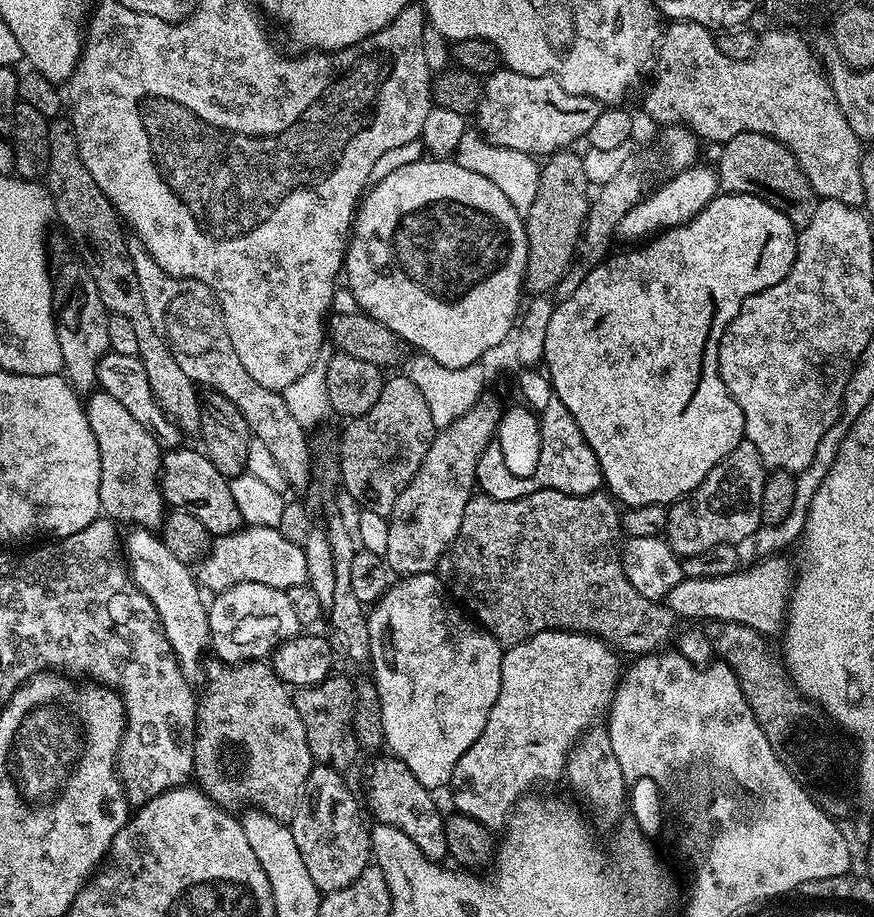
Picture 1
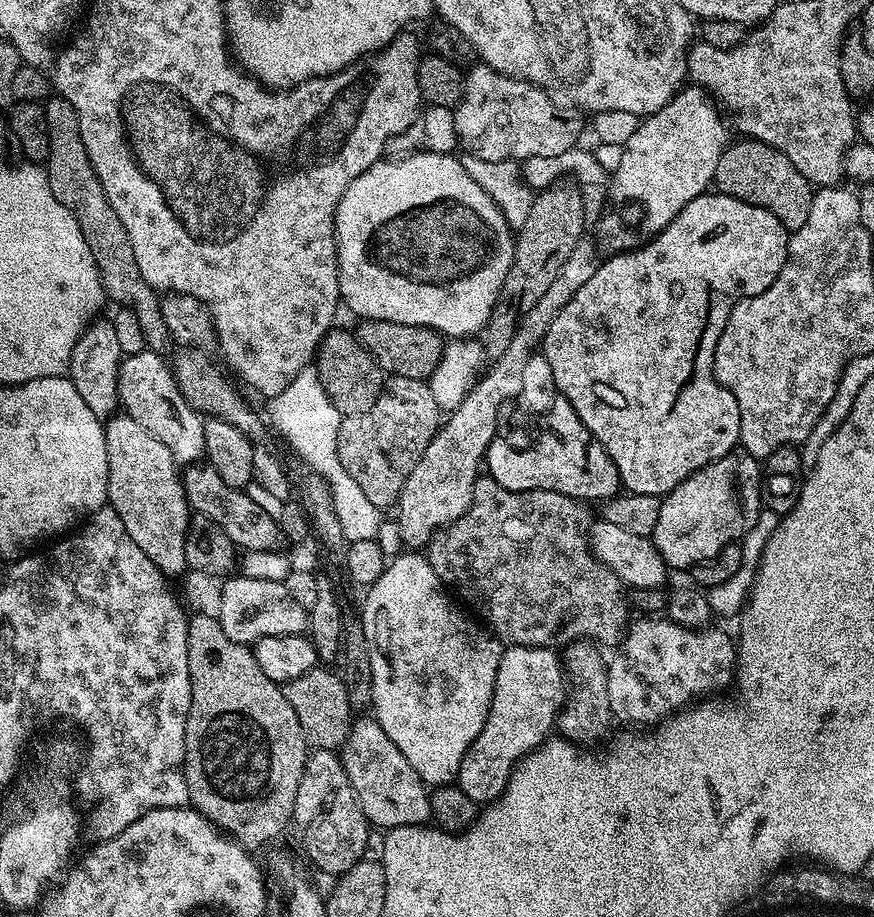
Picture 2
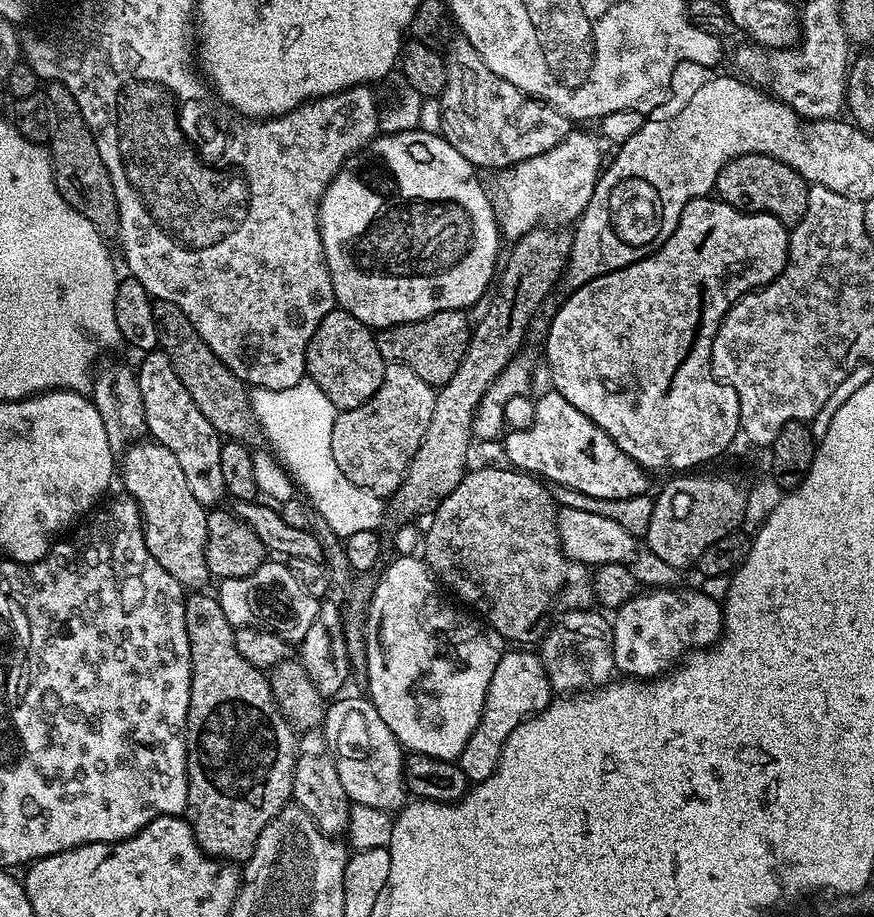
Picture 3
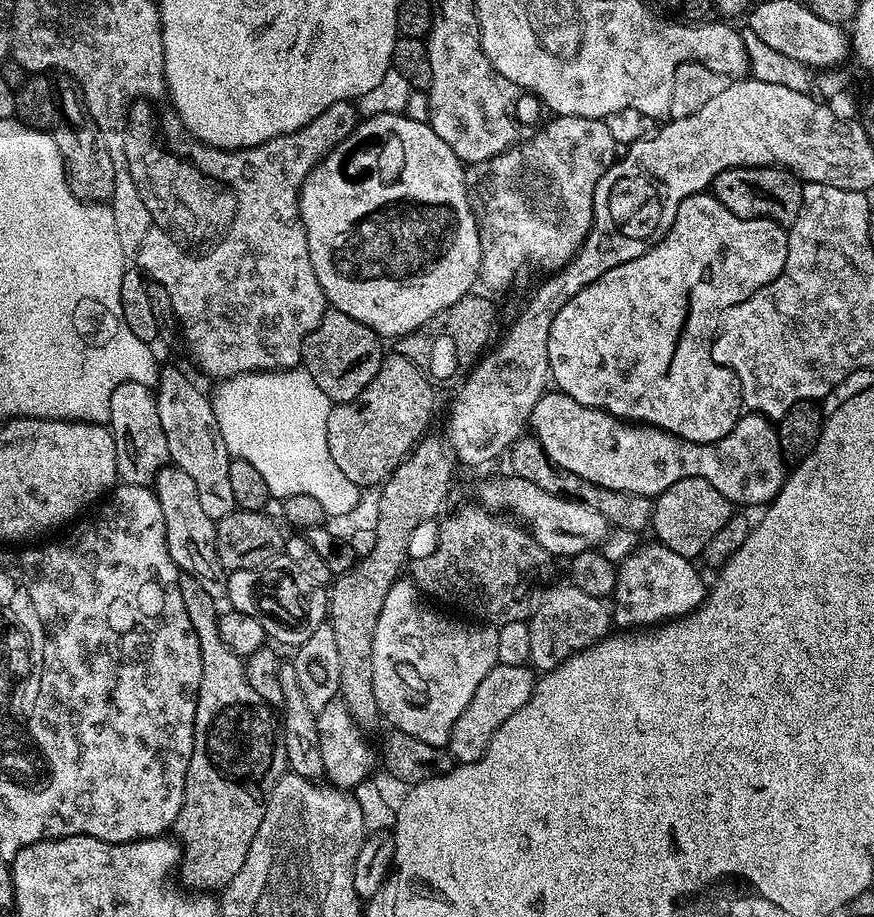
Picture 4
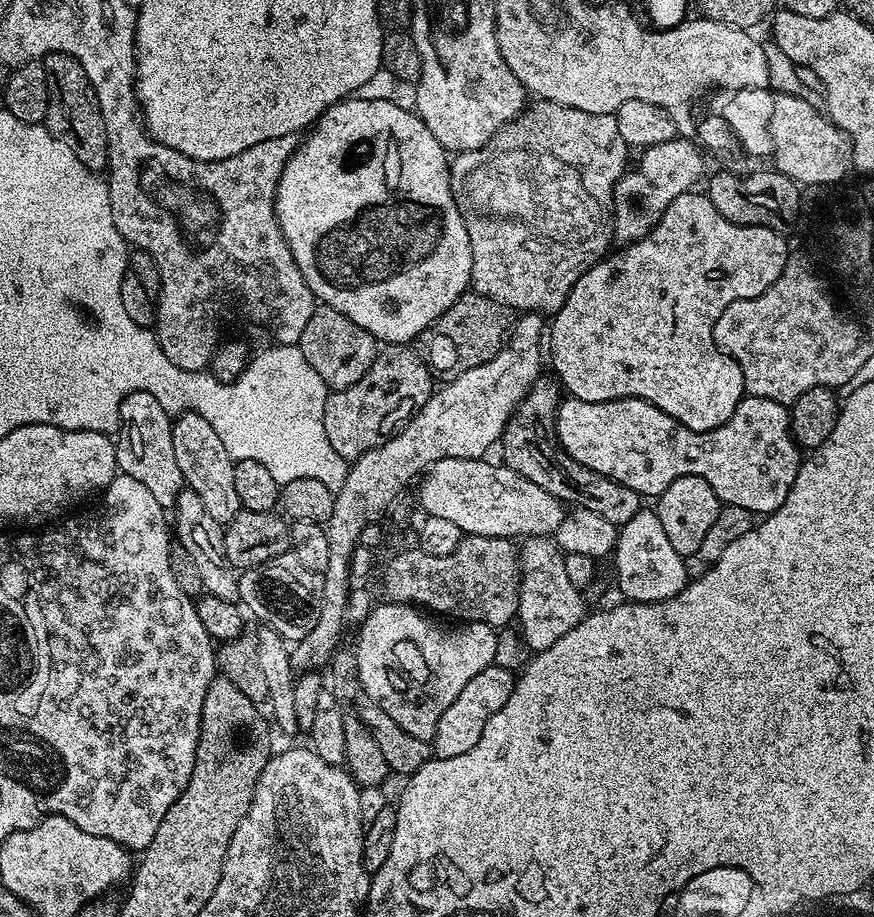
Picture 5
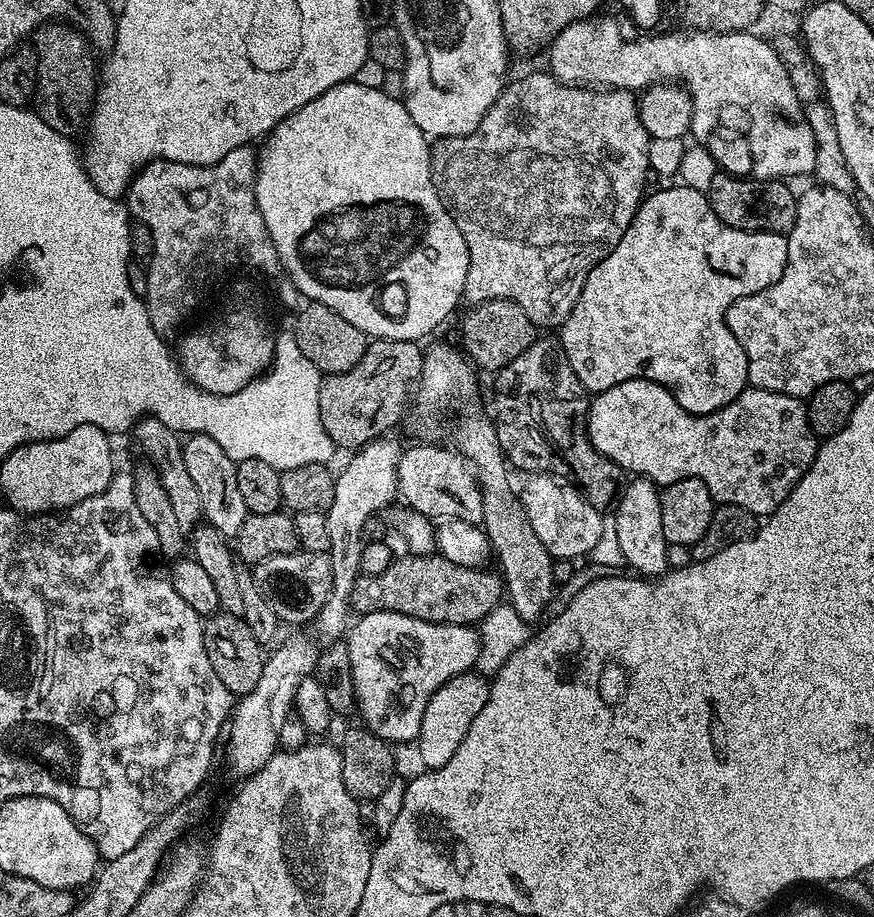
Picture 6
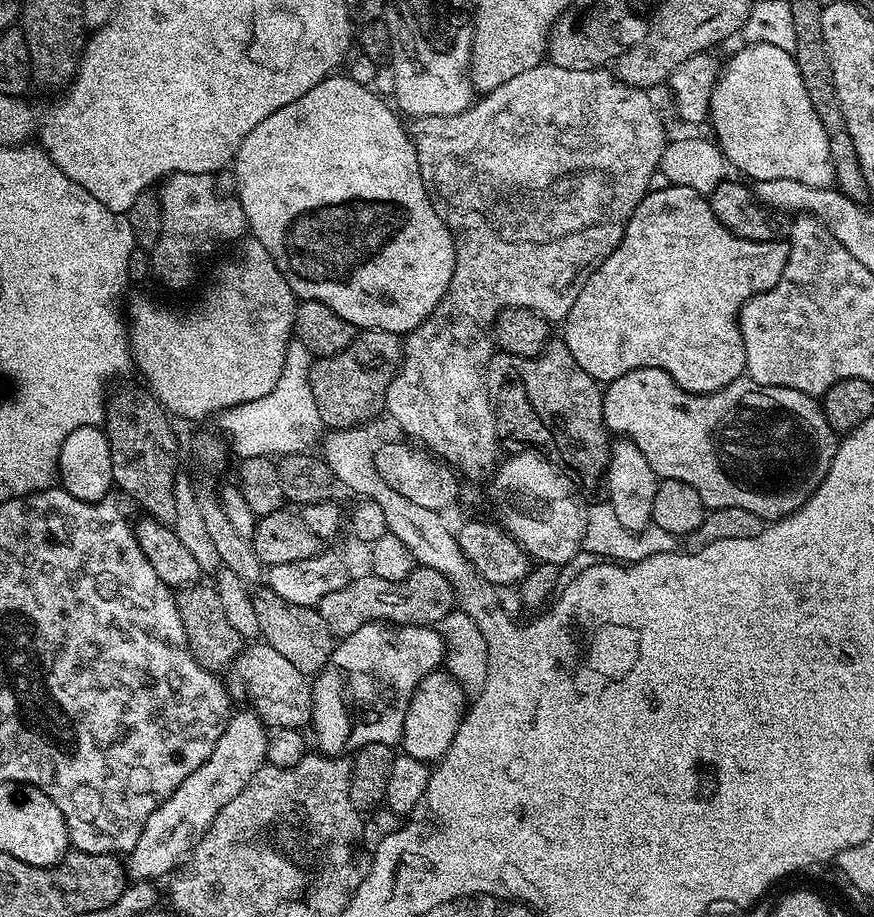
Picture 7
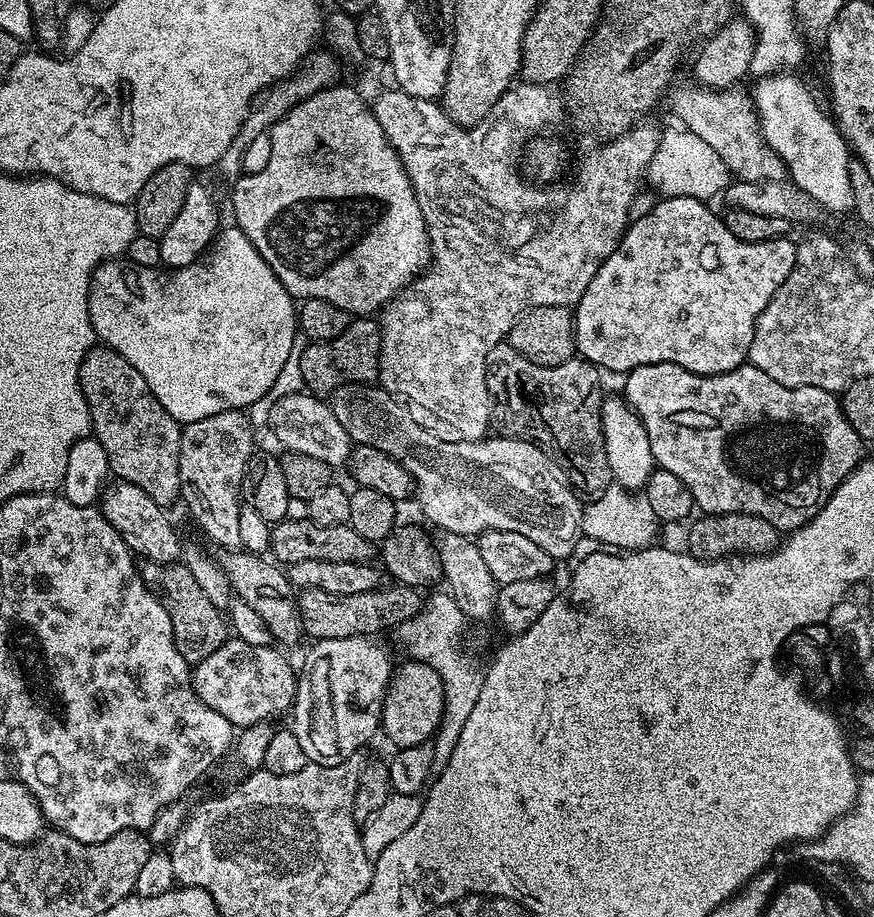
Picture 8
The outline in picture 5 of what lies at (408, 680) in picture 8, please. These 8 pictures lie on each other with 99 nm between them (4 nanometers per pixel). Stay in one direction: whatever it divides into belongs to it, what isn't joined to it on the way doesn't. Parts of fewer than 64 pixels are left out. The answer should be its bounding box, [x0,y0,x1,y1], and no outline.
[430,662,516,759]

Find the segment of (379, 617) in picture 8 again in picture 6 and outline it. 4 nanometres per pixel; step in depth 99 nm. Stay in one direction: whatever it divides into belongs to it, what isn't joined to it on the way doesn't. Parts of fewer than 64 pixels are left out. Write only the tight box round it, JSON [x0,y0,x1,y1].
[351,554,506,626]

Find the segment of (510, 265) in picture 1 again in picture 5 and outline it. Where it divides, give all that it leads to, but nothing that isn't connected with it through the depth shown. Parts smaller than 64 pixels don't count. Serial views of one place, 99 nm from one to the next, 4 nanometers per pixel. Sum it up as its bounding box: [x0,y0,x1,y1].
[276,99,472,345]

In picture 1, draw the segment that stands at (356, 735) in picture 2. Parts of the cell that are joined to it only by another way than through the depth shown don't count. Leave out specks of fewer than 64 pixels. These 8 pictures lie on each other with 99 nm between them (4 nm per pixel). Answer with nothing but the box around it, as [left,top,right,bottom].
[366,754,448,862]

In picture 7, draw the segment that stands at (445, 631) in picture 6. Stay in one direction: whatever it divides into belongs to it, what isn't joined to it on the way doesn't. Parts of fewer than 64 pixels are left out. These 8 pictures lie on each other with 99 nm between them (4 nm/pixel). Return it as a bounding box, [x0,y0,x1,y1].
[310,624,446,757]

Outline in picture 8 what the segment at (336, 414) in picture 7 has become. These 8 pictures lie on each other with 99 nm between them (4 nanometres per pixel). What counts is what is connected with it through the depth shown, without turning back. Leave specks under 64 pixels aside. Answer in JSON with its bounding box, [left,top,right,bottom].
[300,318,380,397]

